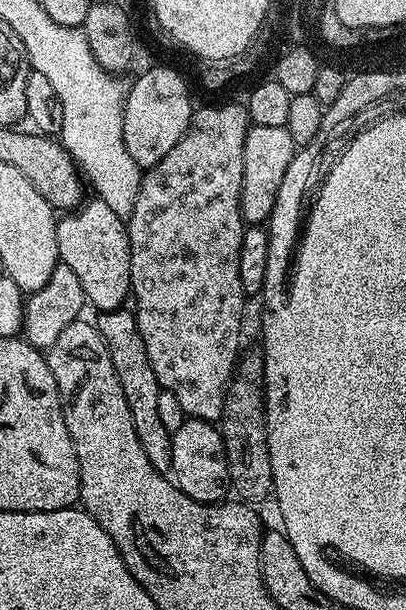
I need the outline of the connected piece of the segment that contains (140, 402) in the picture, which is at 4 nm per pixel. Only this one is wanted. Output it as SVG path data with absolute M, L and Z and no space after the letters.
M126 306L111 312L98 312L96 318L98 318L96 319L98 333L108 346L114 373L120 382L120 390L128 402L132 426L136 426L136 438L140 438L140 446L144 446L148 462L152 462L152 466L156 466L158 472L169 473L172 462L172 433L164 430L164 425L160 423L160 414L156 414L156 405L162 389L152 370L152 362L148 362L148 350L144 350L144 338L140 338L138 319Z

